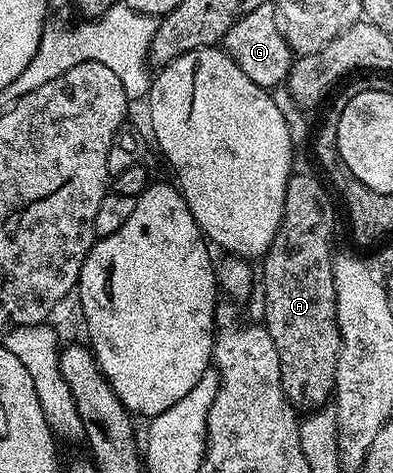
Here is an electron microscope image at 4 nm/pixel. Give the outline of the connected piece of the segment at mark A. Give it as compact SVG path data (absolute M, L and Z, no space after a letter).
M291 173L288 180L280 228L260 262L260 298L262 294L262 302L266 305L266 331L268 336L272 336L276 352L280 356L280 376L286 398L290 405L299 411L313 412L331 401L334 393L334 373L342 347L340 328L336 320L336 284L332 280L332 264L336 253L334 206L330 203L330 194L322 187L320 179L313 178L310 174L298 173Z

